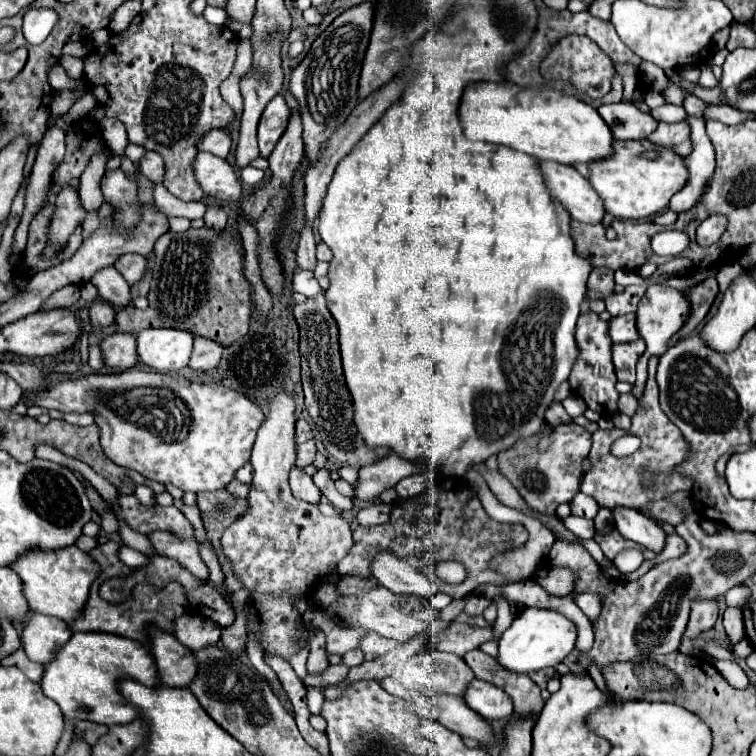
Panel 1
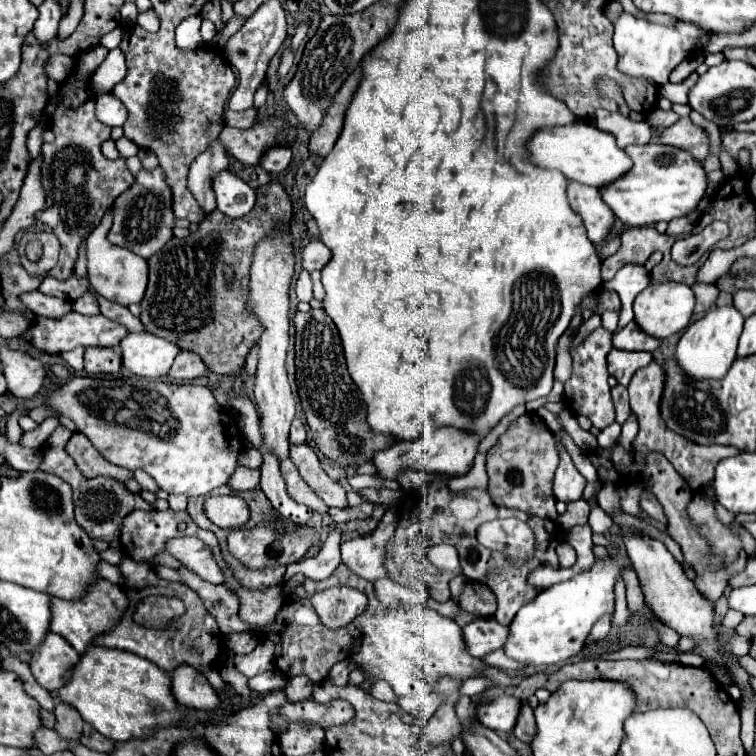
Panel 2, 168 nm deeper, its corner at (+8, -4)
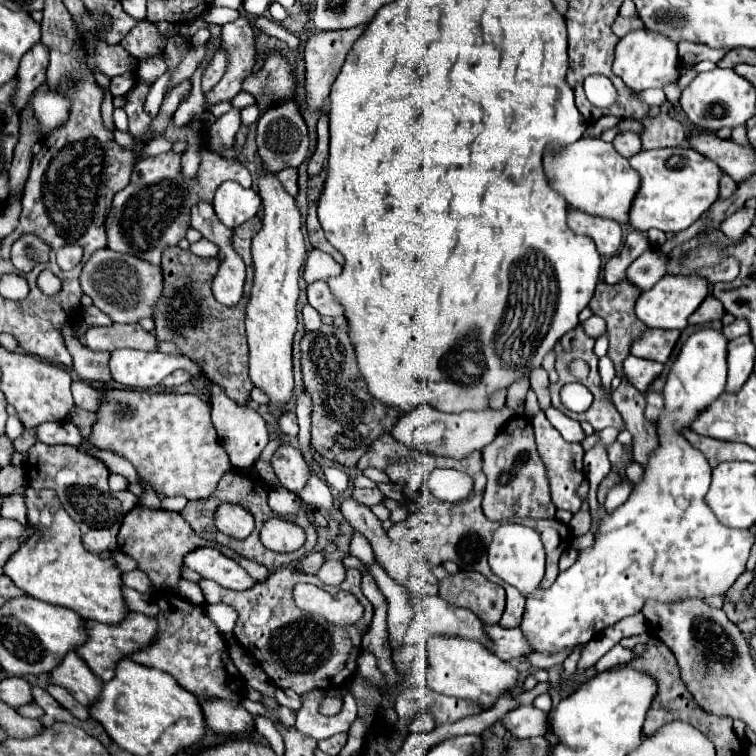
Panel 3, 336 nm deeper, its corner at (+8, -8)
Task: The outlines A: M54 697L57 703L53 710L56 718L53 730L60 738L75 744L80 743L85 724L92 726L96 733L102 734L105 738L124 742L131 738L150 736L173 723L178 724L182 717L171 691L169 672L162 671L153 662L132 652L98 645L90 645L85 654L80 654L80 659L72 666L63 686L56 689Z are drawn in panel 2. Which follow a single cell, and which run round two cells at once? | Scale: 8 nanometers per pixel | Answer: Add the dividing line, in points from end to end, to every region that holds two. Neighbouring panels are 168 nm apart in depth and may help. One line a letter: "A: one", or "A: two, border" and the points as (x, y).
A: two, border (57, 701), (59, 700), (70, 705), (86, 723)

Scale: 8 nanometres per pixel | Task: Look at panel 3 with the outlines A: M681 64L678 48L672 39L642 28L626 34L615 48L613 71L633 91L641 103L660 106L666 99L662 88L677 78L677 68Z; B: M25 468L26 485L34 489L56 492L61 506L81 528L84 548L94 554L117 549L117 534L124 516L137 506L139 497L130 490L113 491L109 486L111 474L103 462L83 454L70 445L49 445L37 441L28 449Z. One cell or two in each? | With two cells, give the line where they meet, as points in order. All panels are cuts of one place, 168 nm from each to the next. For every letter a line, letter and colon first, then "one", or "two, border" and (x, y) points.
A: two, border (661, 89), (647, 88), (634, 93)
B: one

